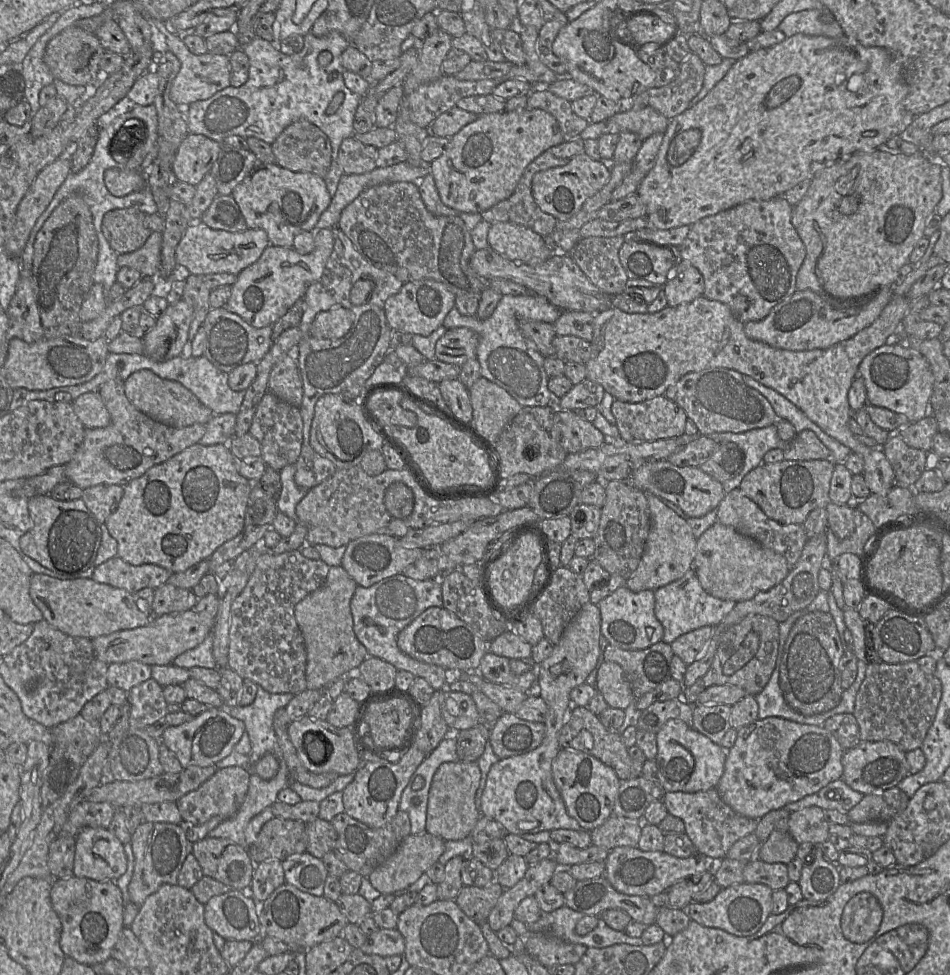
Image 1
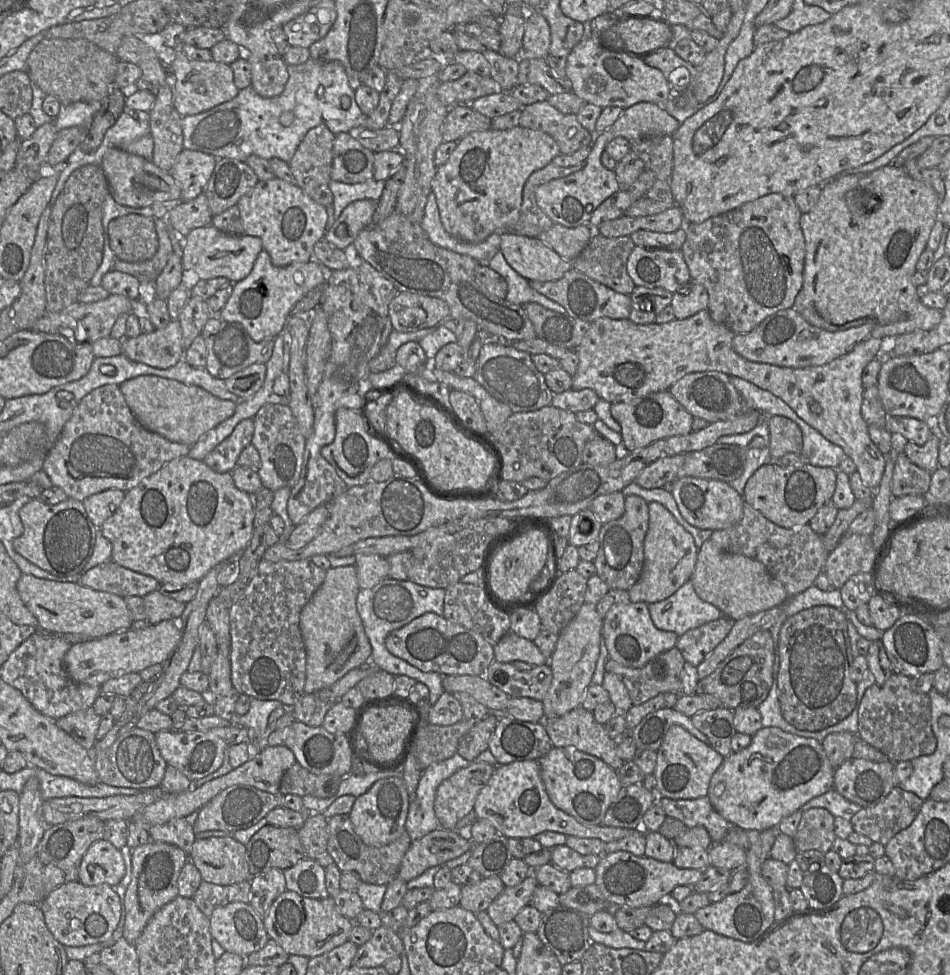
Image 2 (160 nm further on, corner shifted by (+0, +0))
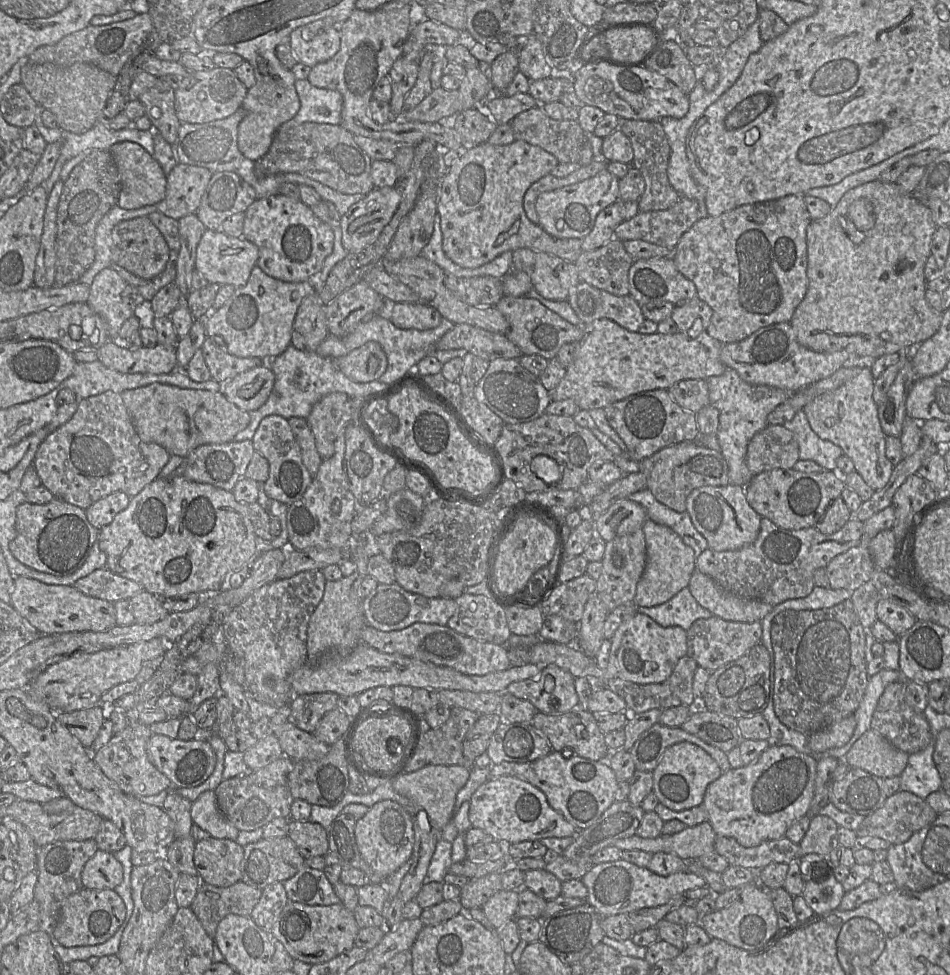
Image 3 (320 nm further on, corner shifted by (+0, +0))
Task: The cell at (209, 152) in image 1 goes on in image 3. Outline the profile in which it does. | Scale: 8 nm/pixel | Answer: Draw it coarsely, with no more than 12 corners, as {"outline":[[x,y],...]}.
{"outline":[[178,163],[157,210],[177,220],[196,213],[212,175]]}

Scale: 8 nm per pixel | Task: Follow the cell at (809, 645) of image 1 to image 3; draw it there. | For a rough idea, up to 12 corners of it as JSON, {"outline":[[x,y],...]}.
{"outline":[[851,600],[771,626],[774,712],[806,736],[868,685]]}

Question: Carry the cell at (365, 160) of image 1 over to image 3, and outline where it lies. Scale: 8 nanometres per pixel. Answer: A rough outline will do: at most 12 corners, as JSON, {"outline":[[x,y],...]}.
{"outline":[[341,125],[274,135],[258,178],[299,173],[343,194],[374,189],[372,159]]}

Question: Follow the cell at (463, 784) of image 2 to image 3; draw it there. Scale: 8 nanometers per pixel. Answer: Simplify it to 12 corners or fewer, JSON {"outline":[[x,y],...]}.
{"outline":[[551,751],[492,764],[489,779],[539,788],[577,830],[615,801],[607,761]]}

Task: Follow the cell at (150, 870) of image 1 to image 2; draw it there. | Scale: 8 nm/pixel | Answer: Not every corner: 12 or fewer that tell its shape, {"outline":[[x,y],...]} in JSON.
{"outline":[[149,841],[132,850],[123,938],[134,945],[178,896],[187,853]]}

